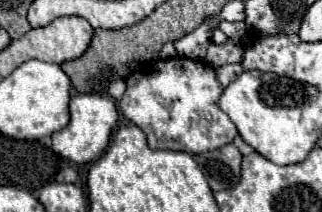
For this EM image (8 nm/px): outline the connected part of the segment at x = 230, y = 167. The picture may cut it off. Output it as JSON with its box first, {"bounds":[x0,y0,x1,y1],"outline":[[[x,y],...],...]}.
{"bounds":[194,145,242,191],"outline":[[[224,145],[214,151],[194,155],[198,167],[204,171],[212,191],[222,191],[234,187],[240,177],[242,155],[234,145]]]}

